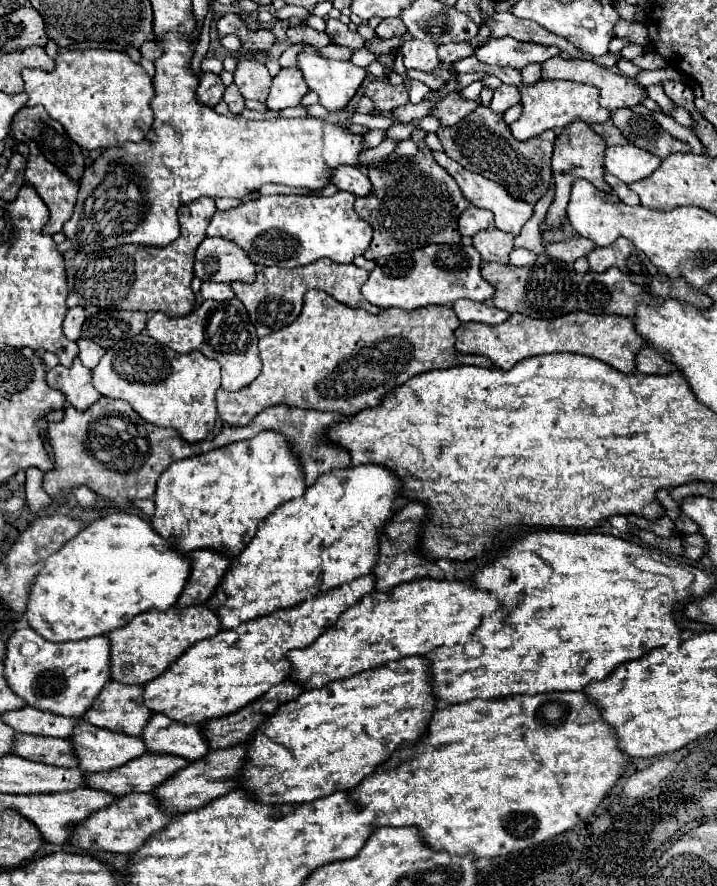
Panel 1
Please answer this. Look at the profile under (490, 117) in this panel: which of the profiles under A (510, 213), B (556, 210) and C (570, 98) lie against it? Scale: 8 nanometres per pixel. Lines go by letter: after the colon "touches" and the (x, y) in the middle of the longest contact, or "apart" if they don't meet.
A: touches (487, 178)
B: touches (551, 157)
C: touches (529, 138)

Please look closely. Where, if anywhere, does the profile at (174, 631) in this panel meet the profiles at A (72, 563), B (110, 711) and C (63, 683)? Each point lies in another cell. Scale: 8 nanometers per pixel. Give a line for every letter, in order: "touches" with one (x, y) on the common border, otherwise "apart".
A: touches (138, 614)
B: touches (125, 683)
C: touches (109, 656)

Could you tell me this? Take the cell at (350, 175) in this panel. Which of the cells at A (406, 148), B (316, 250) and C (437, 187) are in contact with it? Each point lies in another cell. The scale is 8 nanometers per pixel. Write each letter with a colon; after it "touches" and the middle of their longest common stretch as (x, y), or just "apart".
A: apart
B: touches (349, 192)
C: touches (371, 186)

